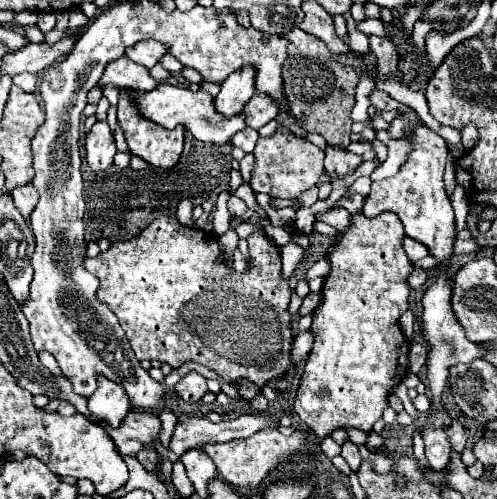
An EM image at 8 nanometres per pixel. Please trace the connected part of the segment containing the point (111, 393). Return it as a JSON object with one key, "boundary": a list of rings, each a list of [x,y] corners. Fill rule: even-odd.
{"boundary":[[[99,378],[99,388],[87,400],[89,412],[107,426],[119,426],[129,410],[127,394],[121,386],[107,378]]]}

